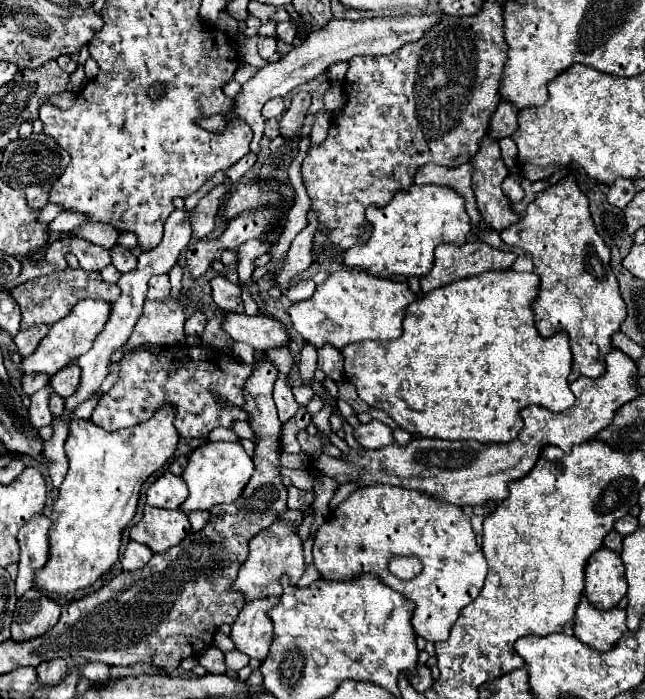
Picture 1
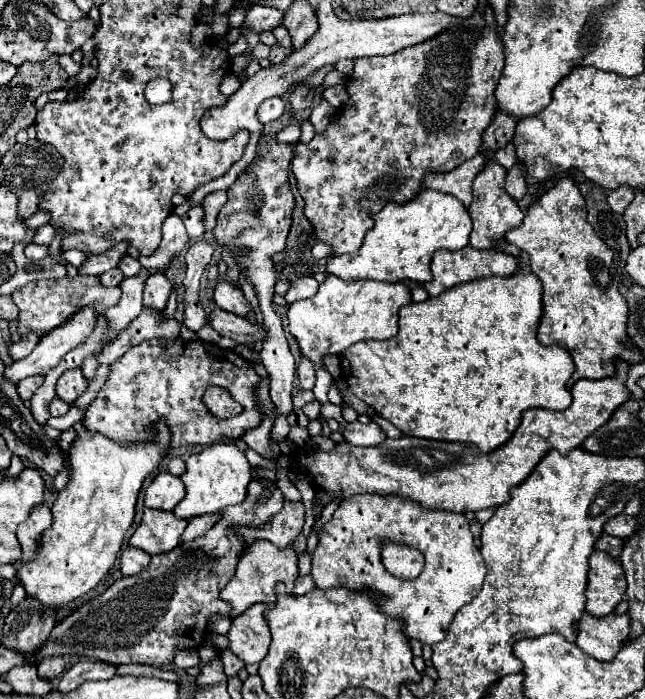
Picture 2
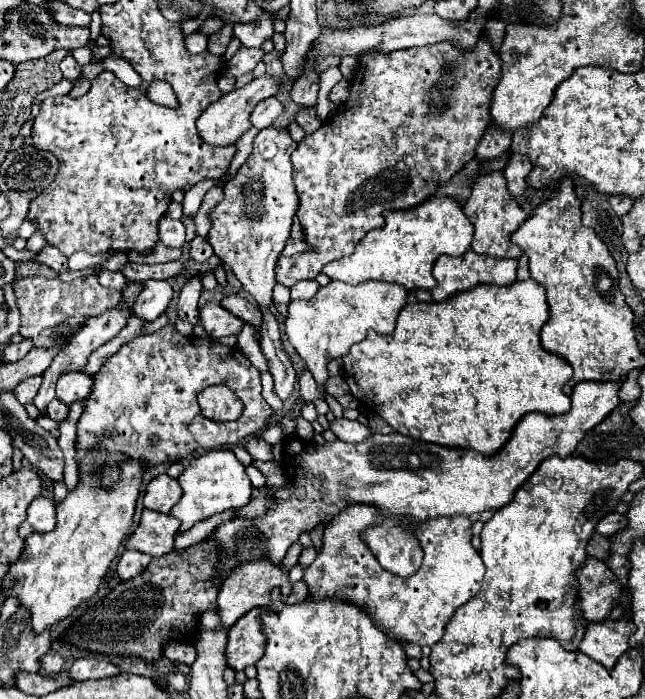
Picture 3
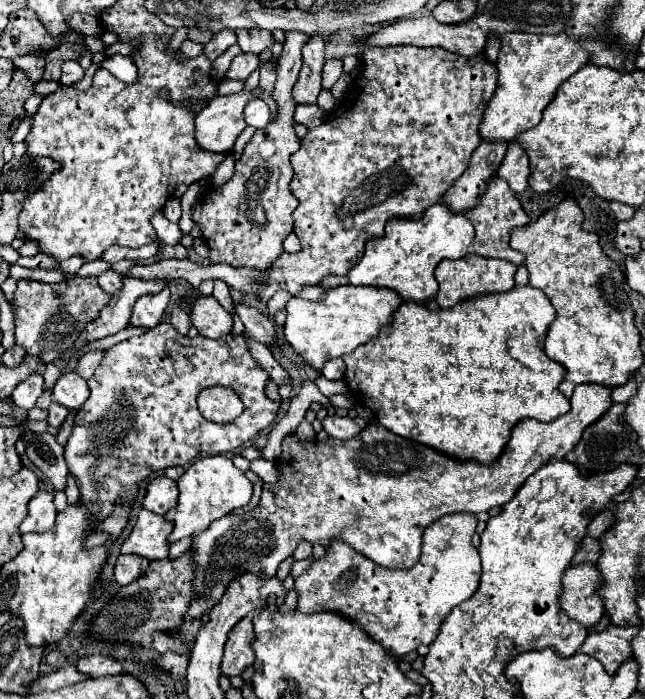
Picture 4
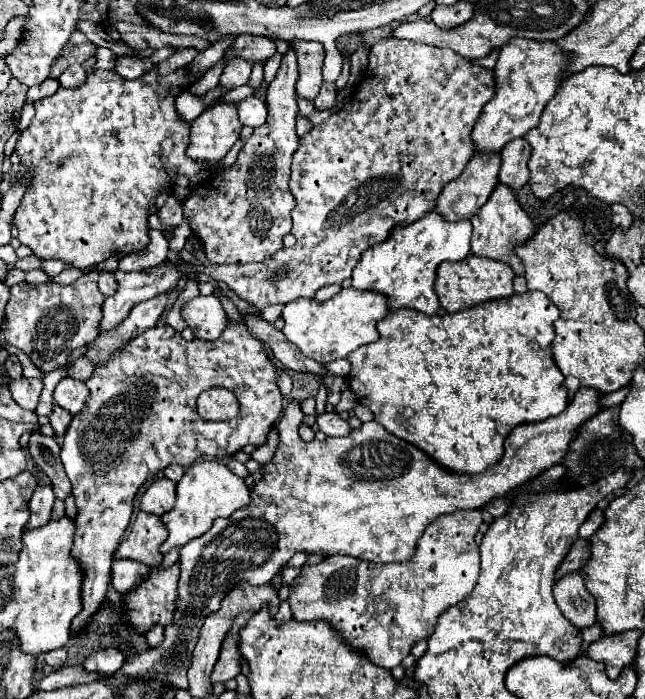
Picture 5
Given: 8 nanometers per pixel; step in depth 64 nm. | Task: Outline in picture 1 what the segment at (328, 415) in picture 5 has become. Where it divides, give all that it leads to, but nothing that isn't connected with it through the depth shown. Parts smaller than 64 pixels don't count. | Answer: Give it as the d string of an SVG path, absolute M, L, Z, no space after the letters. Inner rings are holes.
M372 420L370 424L360 424L358 428L354 428L354 440L368 450L376 450L394 442L392 430L378 420Z

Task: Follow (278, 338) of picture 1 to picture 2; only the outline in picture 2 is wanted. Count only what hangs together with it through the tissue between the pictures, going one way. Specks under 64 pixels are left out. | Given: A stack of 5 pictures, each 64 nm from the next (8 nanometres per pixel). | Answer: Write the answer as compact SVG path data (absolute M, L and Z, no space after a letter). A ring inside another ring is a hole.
M214 308L212 314L208 316L208 324L220 334L220 336L228 336L238 344L244 342L260 342L264 340L264 330L258 324L250 324L246 318L230 314L226 310Z

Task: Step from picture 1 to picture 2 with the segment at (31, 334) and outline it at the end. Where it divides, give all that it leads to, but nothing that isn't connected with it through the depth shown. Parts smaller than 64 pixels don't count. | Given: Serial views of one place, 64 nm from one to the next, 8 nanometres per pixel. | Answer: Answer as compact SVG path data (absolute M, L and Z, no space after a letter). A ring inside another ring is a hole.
M28 332L26 336L22 336L22 340L20 340L20 342L12 344L12 346L8 348L8 354L10 354L10 358L12 358L12 360L26 358L26 356L34 350L34 346L36 346L36 344L38 344L38 336L32 336L32 334Z

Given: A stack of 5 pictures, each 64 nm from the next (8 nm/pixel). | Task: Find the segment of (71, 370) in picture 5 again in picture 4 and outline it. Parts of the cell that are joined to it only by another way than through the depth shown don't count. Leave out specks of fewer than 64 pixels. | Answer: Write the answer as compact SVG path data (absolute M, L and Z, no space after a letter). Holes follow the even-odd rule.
M96 350L96 352L88 352L88 354L84 354L80 360L78 360L78 366L76 366L76 374L78 376L82 376L84 380L88 380L92 374L94 374L94 370L96 370L96 366L100 364L100 360L104 358L104 352L102 350Z

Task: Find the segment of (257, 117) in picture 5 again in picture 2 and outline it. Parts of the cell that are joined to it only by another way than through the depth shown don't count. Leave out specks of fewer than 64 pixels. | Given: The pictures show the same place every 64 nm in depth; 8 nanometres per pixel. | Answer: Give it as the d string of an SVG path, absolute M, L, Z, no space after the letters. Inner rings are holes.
M268 98L268 100L264 100L258 106L258 112L256 112L256 116L258 116L258 120L262 124L268 124L268 122L280 118L282 114L284 114L284 102L280 98Z

